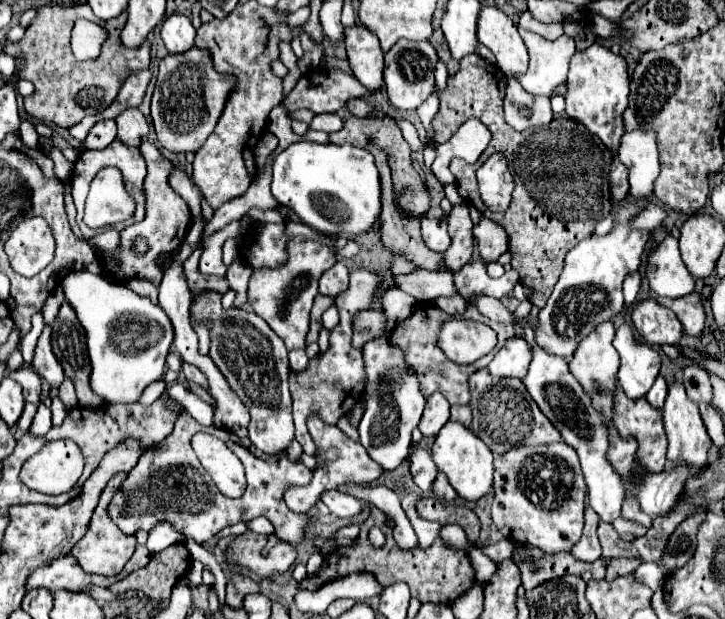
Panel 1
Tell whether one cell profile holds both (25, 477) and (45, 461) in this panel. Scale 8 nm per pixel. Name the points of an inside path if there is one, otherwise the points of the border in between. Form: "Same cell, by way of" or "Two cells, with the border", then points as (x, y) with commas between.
Same cell, by way of (32, 482)

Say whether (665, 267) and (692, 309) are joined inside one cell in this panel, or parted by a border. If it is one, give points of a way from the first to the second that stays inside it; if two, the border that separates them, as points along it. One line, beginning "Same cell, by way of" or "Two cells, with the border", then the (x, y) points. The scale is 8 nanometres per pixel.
Two cells, with the border (651, 290), (660, 297), (667, 297), (670, 299), (680, 299), (680, 297), (685, 297), (686, 295), (690, 295), (690, 293), (695, 292)

